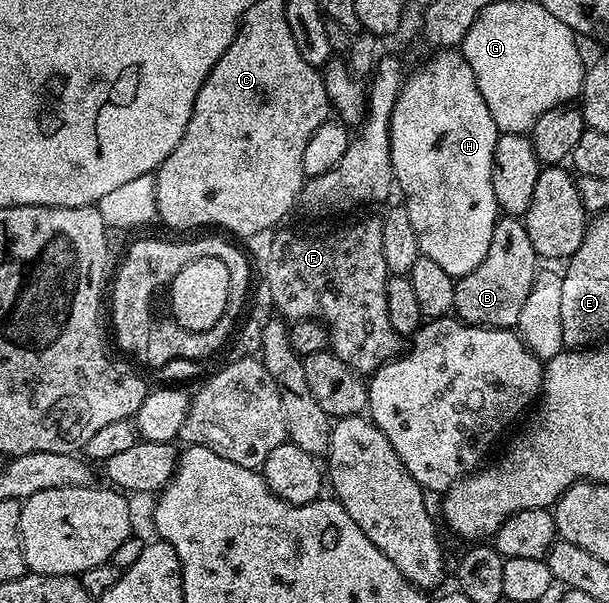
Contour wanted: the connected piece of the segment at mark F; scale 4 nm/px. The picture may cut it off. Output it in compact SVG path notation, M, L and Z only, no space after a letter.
M367 217L340 229L327 229L324 233L294 233L291 229L282 229L274 234L271 258L267 261L267 293L271 296L267 297L274 312L279 312L276 314L288 322L322 321L327 326L330 352L361 375L376 373L385 363L400 356L401 334L393 331L393 323L389 323L389 306L385 304L389 274L385 255L381 252L380 218Z

